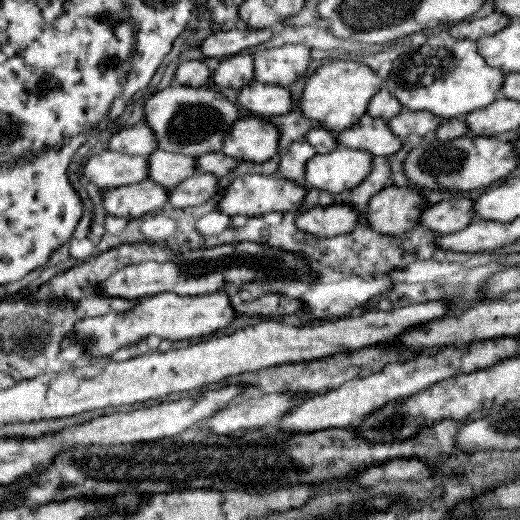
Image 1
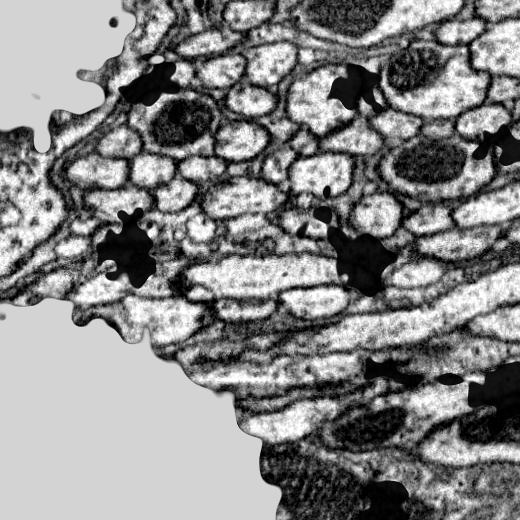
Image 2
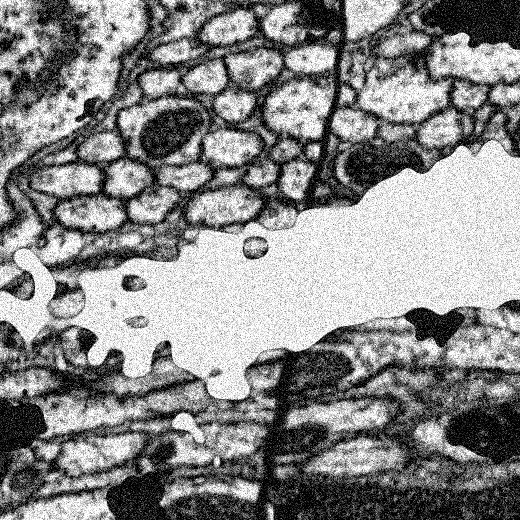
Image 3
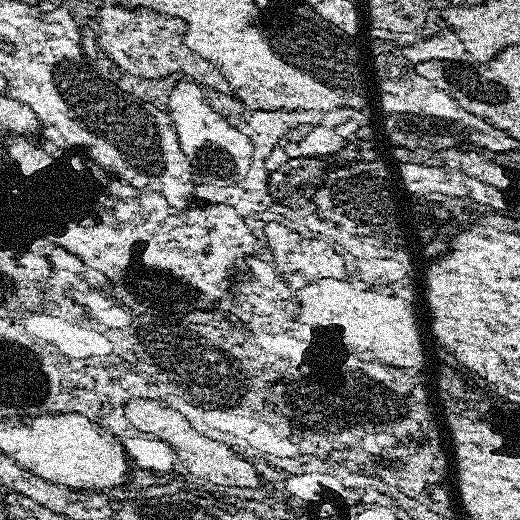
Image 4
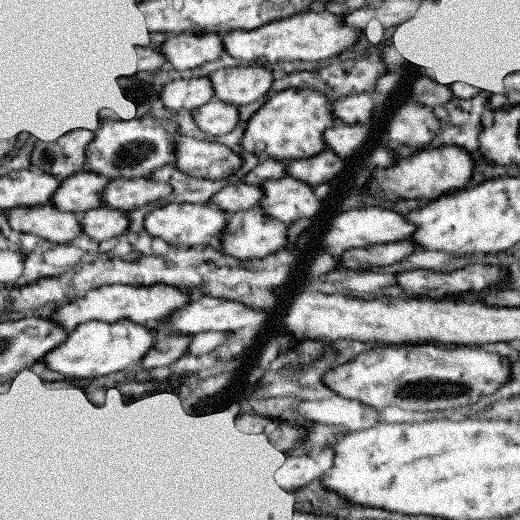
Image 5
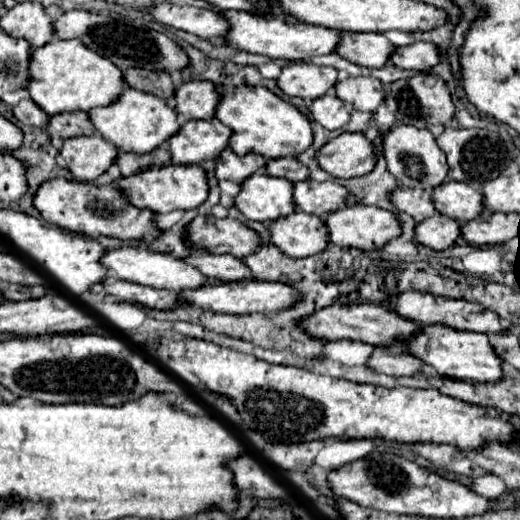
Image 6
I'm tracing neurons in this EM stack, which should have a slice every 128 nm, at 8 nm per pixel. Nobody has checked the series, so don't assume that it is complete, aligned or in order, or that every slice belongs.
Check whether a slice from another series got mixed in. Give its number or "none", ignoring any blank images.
4

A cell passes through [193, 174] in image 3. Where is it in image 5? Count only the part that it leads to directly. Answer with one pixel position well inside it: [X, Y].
[123, 195]

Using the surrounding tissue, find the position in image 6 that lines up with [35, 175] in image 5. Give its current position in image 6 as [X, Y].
[483, 180]

